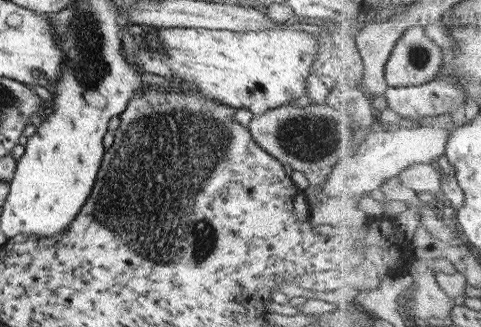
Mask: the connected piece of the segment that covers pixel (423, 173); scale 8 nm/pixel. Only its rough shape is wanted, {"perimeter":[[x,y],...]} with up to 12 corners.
{"perimeter":[[409,165],[397,176],[401,186],[442,196],[439,171]]}

